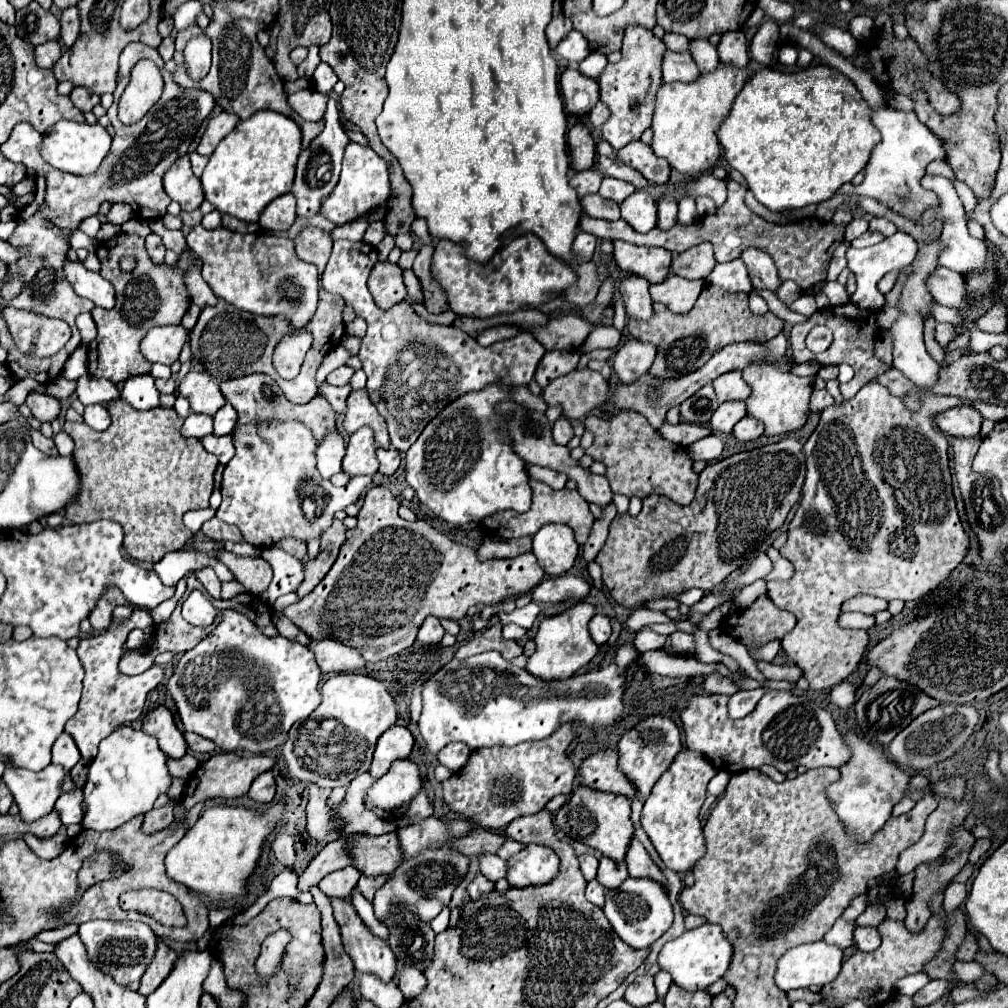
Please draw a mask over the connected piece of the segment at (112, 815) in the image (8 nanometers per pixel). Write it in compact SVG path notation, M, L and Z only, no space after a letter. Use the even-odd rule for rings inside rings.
M119 726L111 736L105 738L97 758L89 764L87 782L83 786L87 804L83 828L113 830L139 814L147 814L153 810L159 794L169 792L171 780L173 776L167 770L167 756L159 748L157 740L143 730Z

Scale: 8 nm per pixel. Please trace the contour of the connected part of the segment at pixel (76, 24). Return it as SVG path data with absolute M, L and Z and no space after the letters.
M75 6L63 10L63 16L61 16L61 40L65 46L73 46L77 36L81 32L81 16L79 16L79 10Z

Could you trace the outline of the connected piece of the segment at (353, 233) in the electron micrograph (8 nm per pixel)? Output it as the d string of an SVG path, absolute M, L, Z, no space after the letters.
M365 218L337 226L331 230L331 240L363 240L367 226L369 226L369 222Z

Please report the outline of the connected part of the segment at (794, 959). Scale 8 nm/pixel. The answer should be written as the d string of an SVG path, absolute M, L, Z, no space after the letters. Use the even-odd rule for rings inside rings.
M823 940L811 944L799 944L783 954L777 966L775 984L781 990L807 988L811 984L825 986L833 982L841 972L843 950Z

